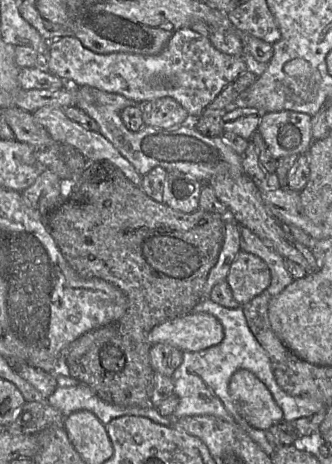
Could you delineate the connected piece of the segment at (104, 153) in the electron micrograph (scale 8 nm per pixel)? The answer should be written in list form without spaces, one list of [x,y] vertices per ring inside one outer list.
[[[45,106],[35,110],[33,118],[42,125],[57,143],[68,144],[79,150],[89,161],[108,161],[140,187],[142,175],[100,132],[90,131],[69,119],[62,108]]]

